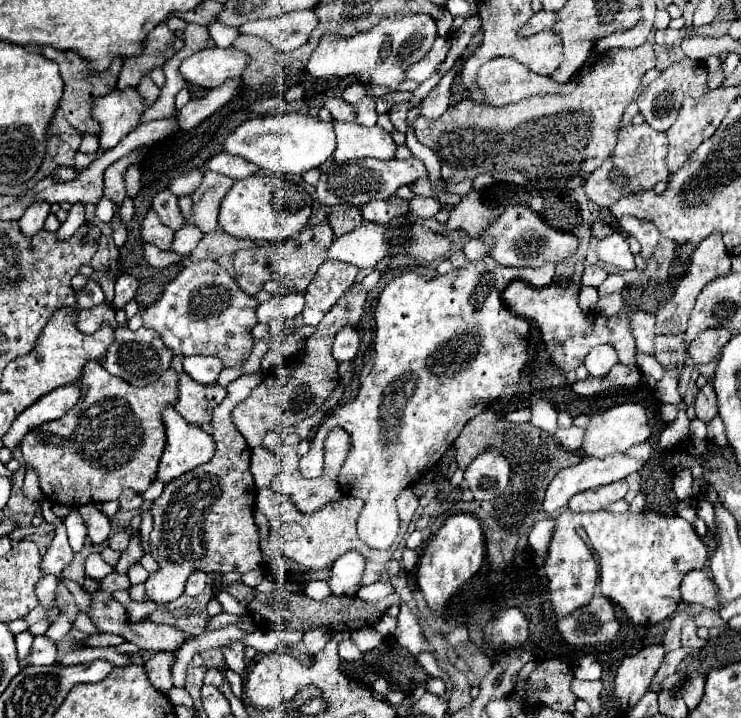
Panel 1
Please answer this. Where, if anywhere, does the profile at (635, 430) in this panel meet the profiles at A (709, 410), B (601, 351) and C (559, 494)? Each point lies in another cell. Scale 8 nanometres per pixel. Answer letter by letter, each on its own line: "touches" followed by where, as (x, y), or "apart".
A: apart
B: apart
C: touches (616, 452)

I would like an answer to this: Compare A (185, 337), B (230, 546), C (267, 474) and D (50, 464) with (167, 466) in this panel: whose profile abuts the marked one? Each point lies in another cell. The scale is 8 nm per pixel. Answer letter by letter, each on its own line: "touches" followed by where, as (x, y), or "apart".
A: apart
B: touches (197, 465)
C: apart
D: touches (164, 435)

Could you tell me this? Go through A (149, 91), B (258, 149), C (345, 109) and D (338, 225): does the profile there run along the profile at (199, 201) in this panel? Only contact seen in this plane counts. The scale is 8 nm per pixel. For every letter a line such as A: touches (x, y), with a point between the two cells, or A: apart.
A: apart
B: apart
C: apart
D: apart

